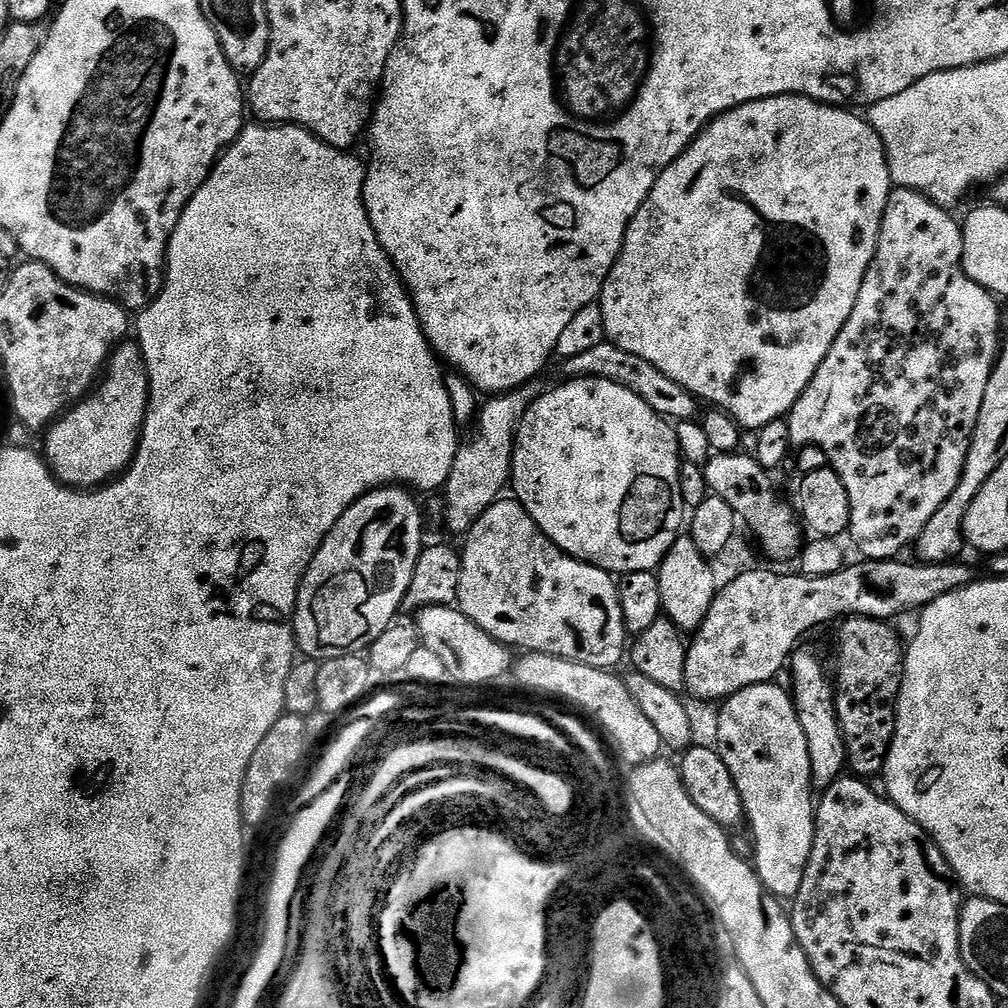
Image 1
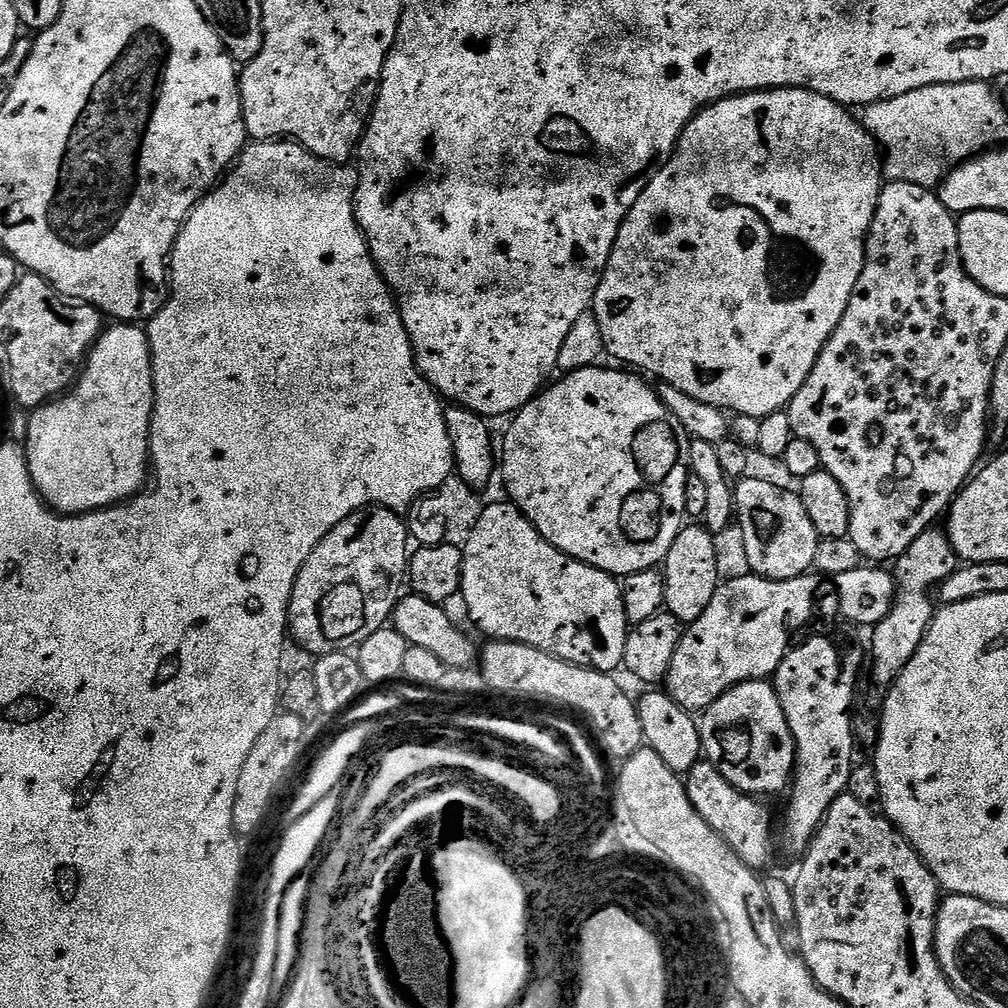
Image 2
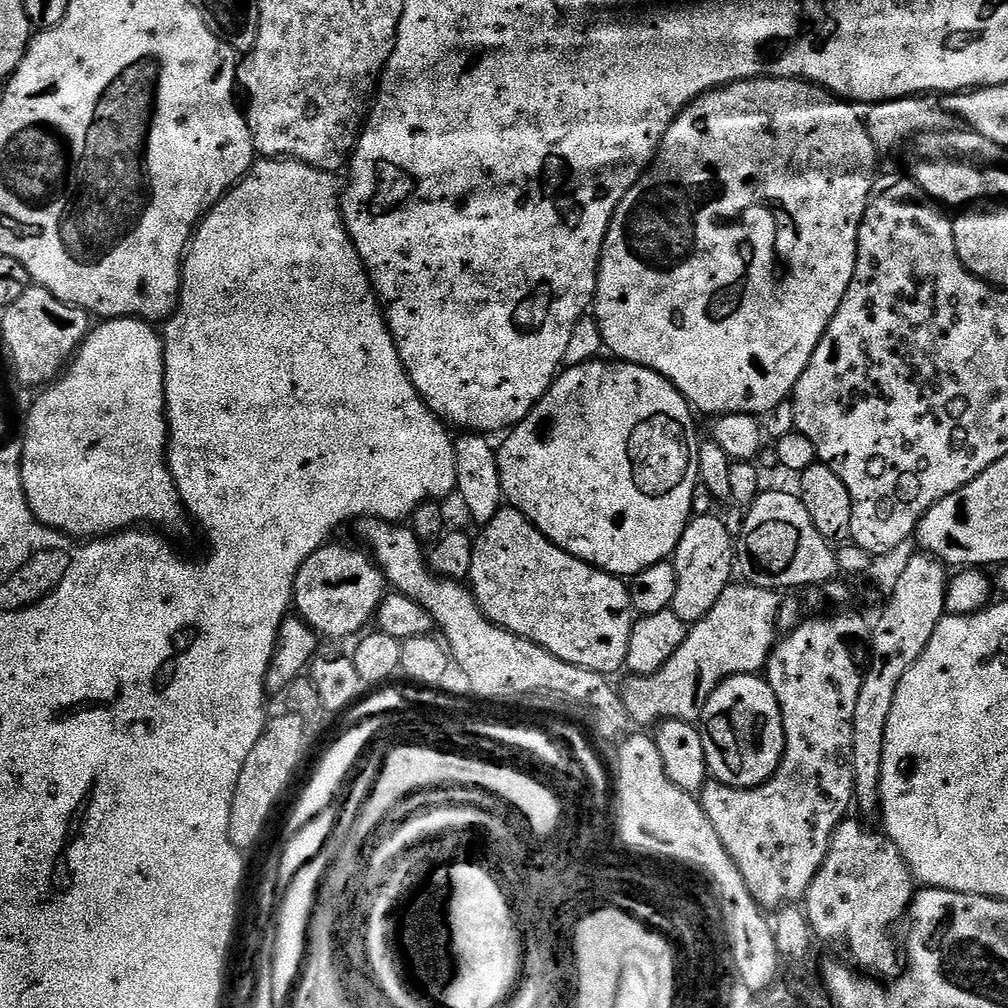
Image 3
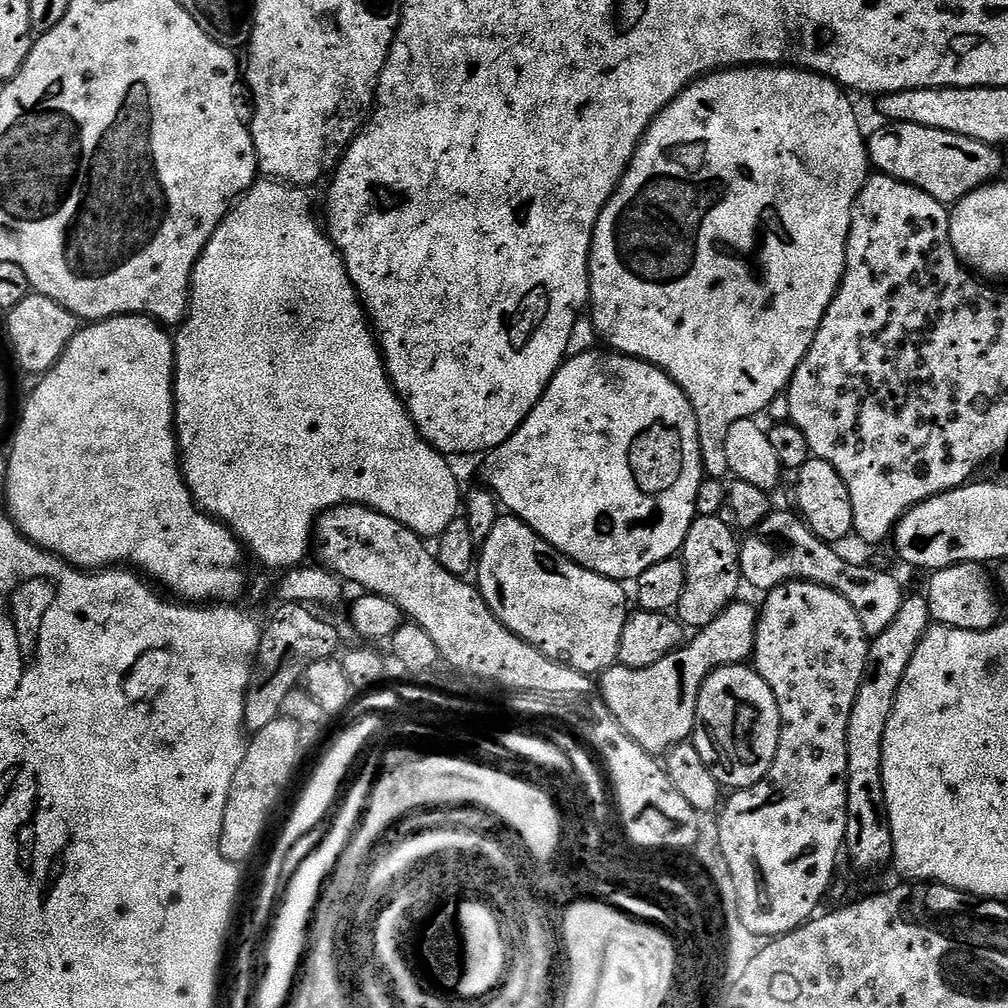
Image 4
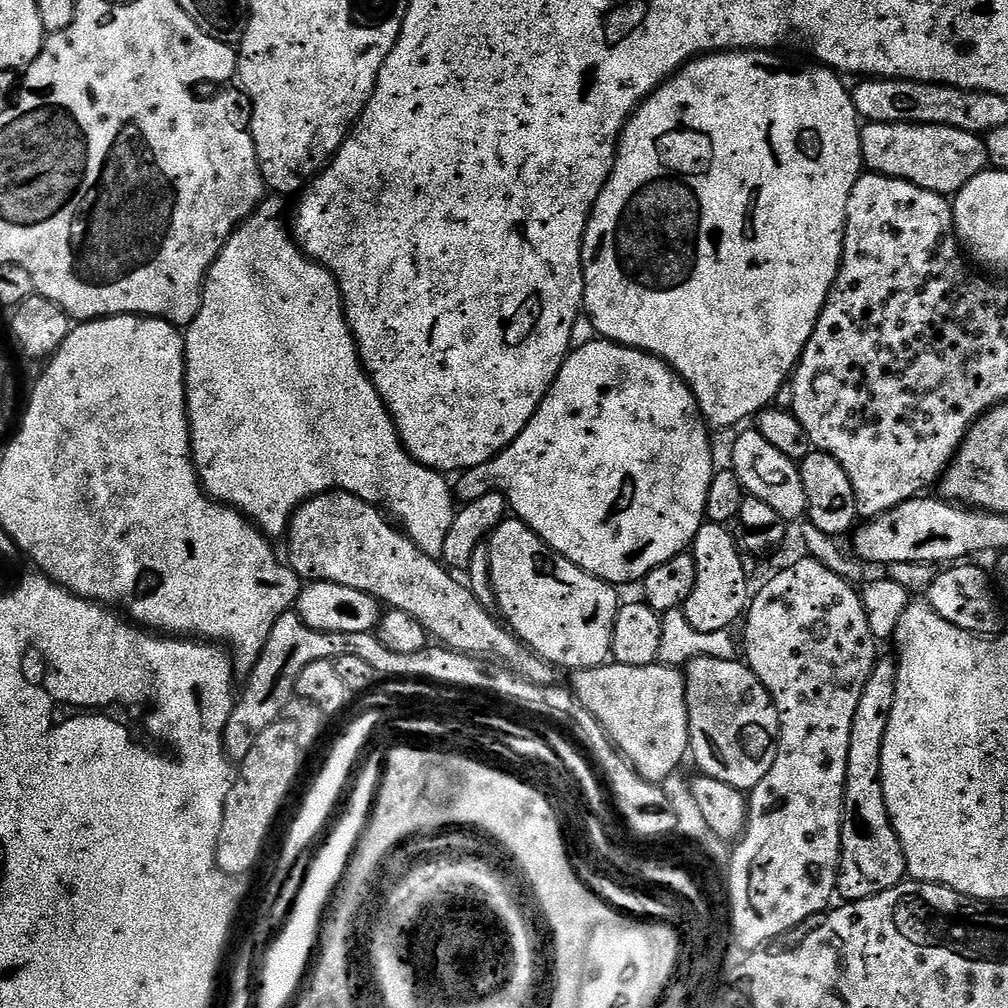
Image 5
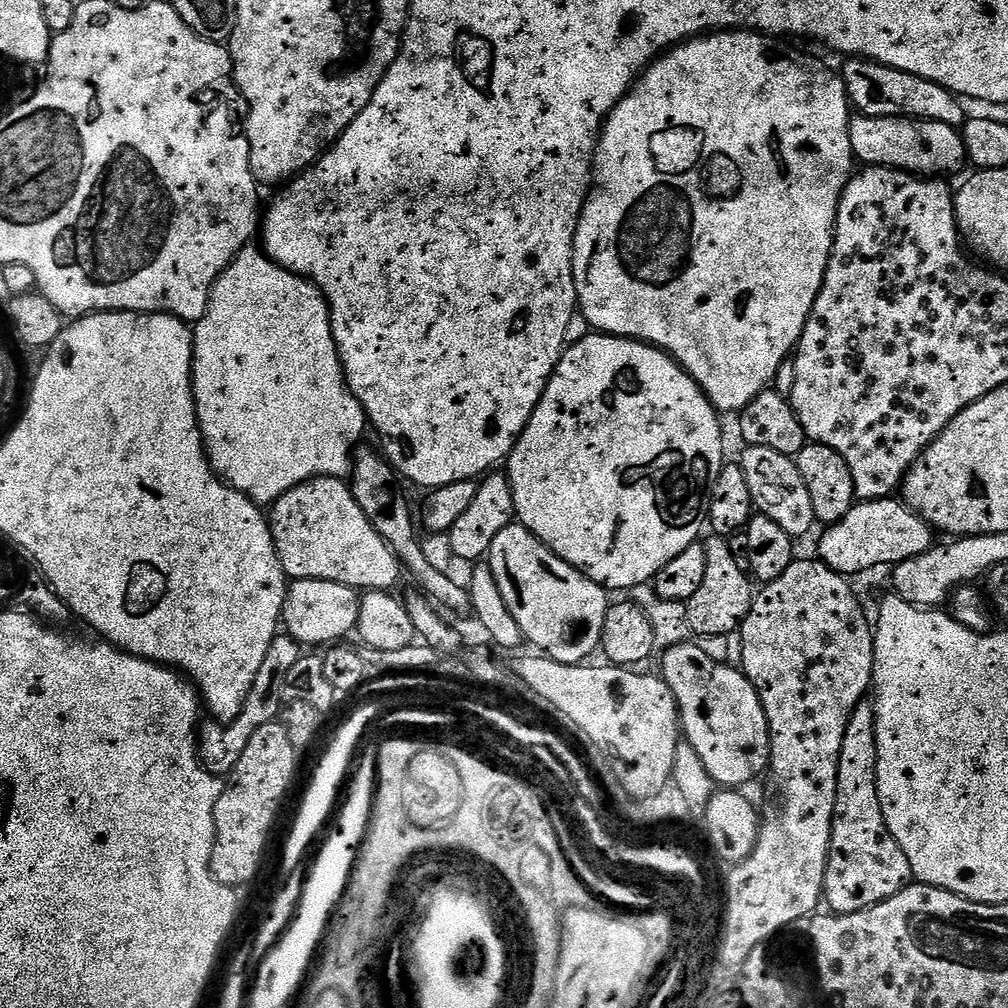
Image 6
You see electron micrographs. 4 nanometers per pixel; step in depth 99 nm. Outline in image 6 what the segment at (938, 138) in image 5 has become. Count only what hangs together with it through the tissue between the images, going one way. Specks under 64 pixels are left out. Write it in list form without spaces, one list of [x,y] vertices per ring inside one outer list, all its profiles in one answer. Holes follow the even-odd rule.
[[[856,114],[851,117],[848,129],[853,157],[864,166],[897,168],[921,178],[944,178],[947,172],[956,172],[966,164],[963,135],[942,122]]]

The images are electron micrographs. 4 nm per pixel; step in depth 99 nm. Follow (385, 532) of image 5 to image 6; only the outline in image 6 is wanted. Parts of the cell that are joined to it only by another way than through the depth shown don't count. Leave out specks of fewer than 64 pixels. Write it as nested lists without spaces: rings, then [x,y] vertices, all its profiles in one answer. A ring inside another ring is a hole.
[[[317,476],[294,486],[270,508],[278,558],[292,580],[338,582],[364,592],[395,589],[402,565],[354,498],[351,487],[335,476]]]

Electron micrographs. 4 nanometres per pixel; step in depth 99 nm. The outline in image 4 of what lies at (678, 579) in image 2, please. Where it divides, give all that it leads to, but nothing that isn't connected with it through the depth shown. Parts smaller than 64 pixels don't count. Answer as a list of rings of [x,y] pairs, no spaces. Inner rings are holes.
[[[697,516],[686,534],[682,559],[686,570],[686,586],[678,609],[678,619],[685,629],[703,630],[718,614],[722,614],[737,599],[742,589],[740,575],[740,545],[733,525],[720,516]]]

